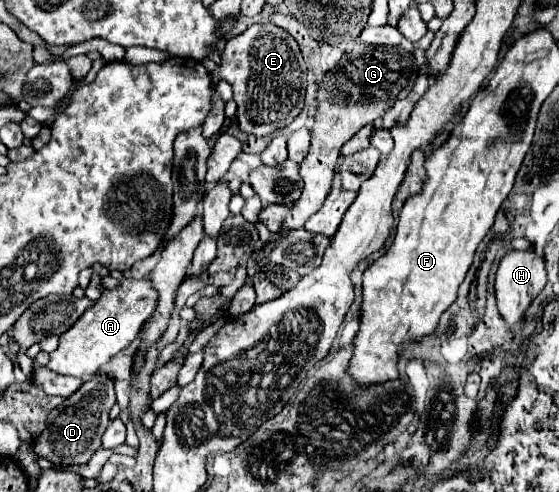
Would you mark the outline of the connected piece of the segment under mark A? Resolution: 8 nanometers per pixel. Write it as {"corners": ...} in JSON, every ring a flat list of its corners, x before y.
{"corners":[[123,276,115,288,103,288,101,298,85,310,75,326,59,336,59,348,51,352,51,362,47,364,47,368,59,374,87,374,87,378,93,376,117,352,133,342,133,338,141,332,143,324,153,316,155,306,157,292,153,290,151,280,131,280]]}

